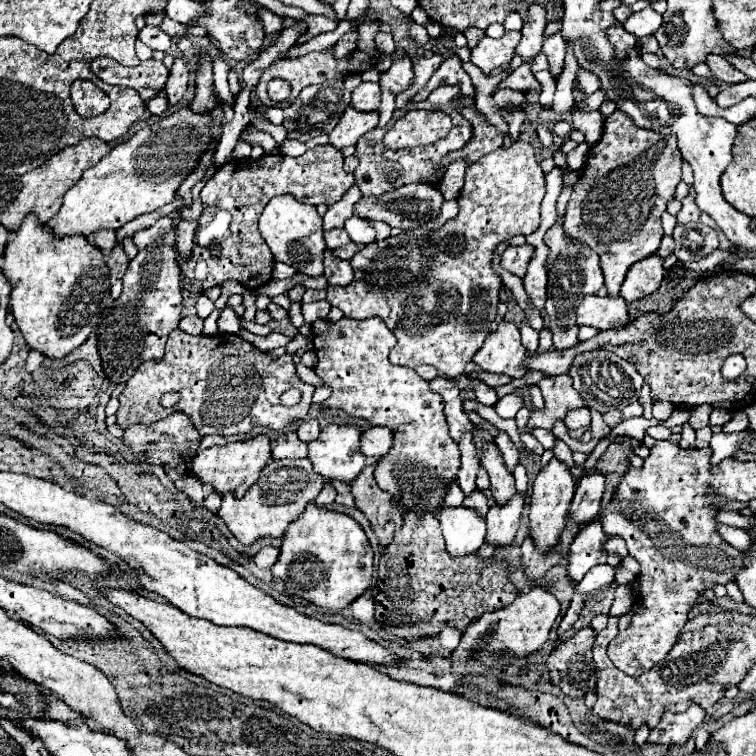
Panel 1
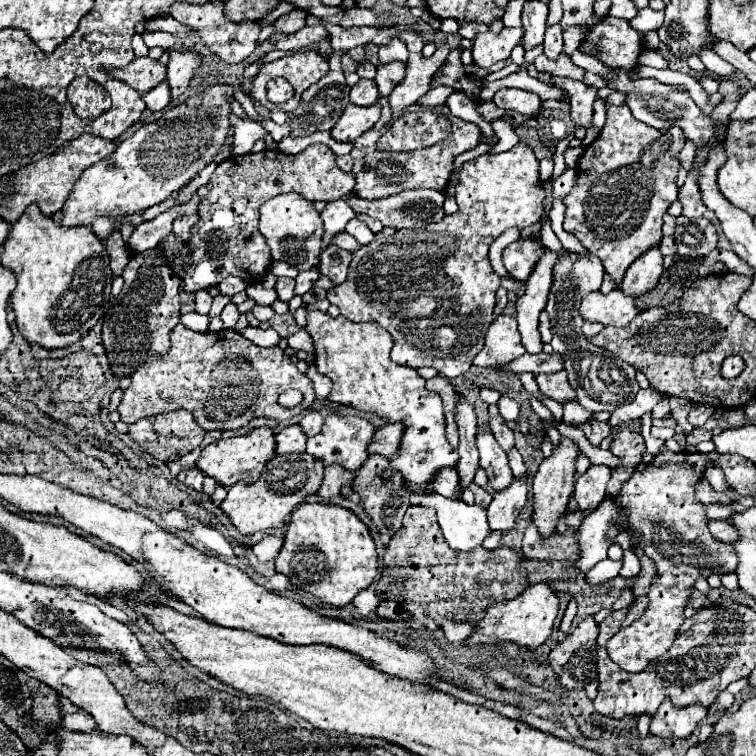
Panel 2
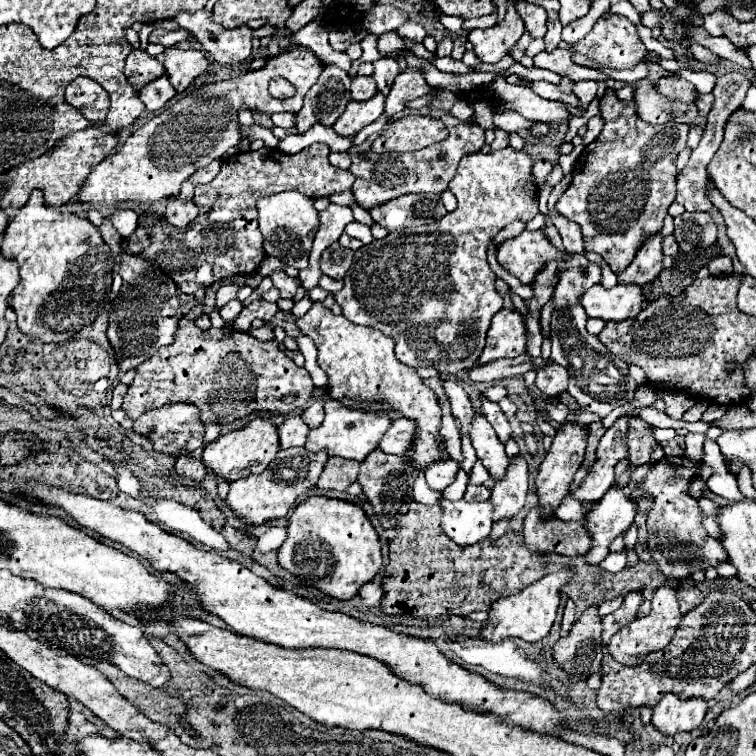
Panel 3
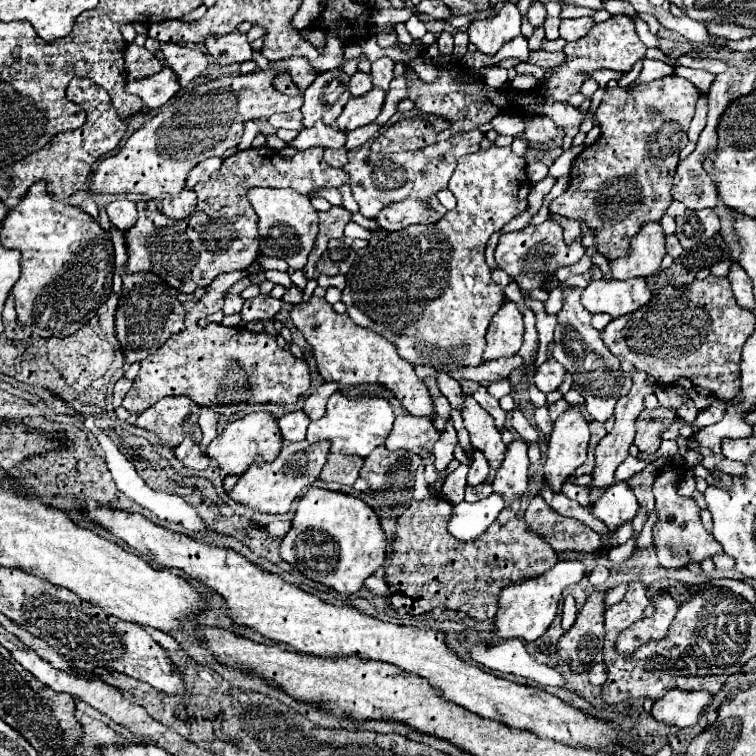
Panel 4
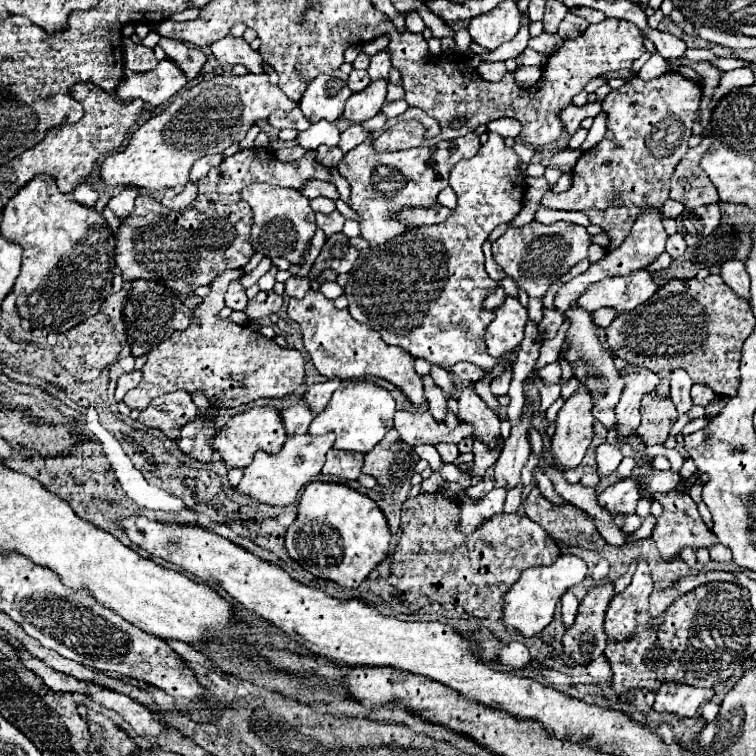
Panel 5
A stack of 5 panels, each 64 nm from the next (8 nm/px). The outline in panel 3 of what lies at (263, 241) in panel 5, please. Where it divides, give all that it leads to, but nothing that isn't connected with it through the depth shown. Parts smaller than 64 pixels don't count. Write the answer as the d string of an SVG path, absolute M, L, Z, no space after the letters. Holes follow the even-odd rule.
M286 190L286 192L258 198L256 208L260 214L258 222L260 222L260 232L264 236L264 252L268 256L274 256L274 258L286 262L292 268L298 268L298 270L306 268L314 236L320 226L318 210L314 208L312 198L302 196L296 190Z

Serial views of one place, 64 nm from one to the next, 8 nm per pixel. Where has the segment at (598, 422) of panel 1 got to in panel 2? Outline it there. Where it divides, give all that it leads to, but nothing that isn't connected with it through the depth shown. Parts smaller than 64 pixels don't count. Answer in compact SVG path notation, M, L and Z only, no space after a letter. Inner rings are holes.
M592 420L592 436L590 436L590 444L592 446L600 446L600 442L610 434L610 426L606 422L596 422Z

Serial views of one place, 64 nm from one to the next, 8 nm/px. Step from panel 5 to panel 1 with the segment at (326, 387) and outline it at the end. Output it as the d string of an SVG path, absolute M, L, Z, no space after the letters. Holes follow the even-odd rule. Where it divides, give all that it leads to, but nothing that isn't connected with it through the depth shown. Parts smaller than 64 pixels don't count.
M304 420L298 428L298 436L300 440L308 442L308 440L316 440L316 436L320 434L320 422L318 420Z

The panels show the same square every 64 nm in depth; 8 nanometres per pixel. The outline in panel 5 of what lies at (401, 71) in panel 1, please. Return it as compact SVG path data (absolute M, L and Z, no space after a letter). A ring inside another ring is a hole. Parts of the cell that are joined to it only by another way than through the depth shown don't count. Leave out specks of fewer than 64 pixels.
M380 50L376 52L374 56L370 56L370 66L368 66L368 74L372 80L378 80L378 78L386 78L388 80L388 72L390 72L392 64L390 64L390 56L388 52Z

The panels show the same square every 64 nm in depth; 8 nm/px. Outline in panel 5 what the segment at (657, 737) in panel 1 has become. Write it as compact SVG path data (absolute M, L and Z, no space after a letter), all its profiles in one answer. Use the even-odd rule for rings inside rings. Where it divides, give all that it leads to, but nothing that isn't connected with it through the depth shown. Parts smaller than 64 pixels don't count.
M668 682L656 690L656 702L652 708L656 712L674 712L680 718L686 718L696 716L700 704L712 696L714 688L696 688L680 682Z

